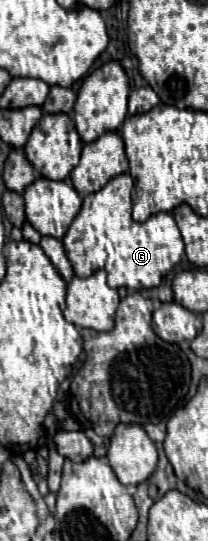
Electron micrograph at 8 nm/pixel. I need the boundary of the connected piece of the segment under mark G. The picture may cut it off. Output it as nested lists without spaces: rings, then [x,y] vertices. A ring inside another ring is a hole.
[[[120,174],[102,190],[84,198],[80,214],[62,238],[66,256],[72,262],[76,276],[86,278],[96,270],[106,270],[110,288],[128,288],[138,292],[142,288],[160,286],[160,282],[182,260],[184,242],[172,214],[160,212],[142,224],[132,220],[130,192],[133,185],[128,174]]]

